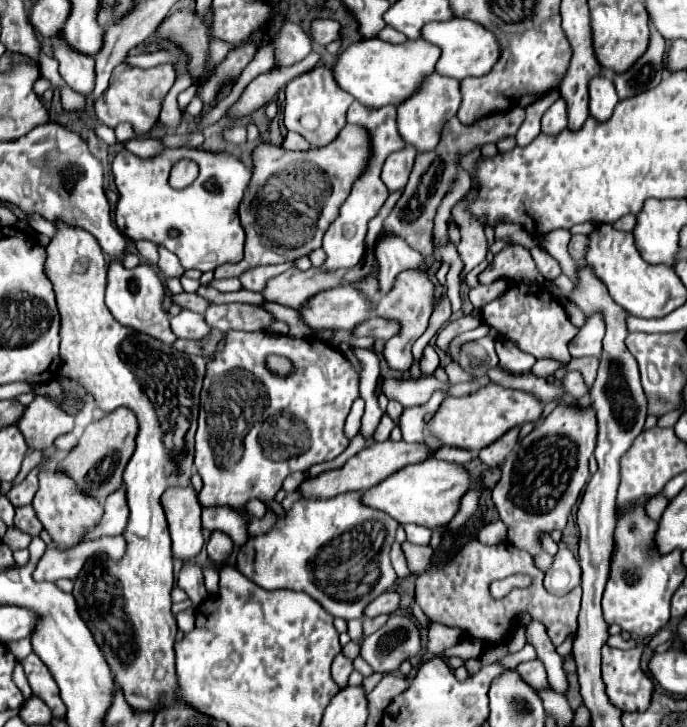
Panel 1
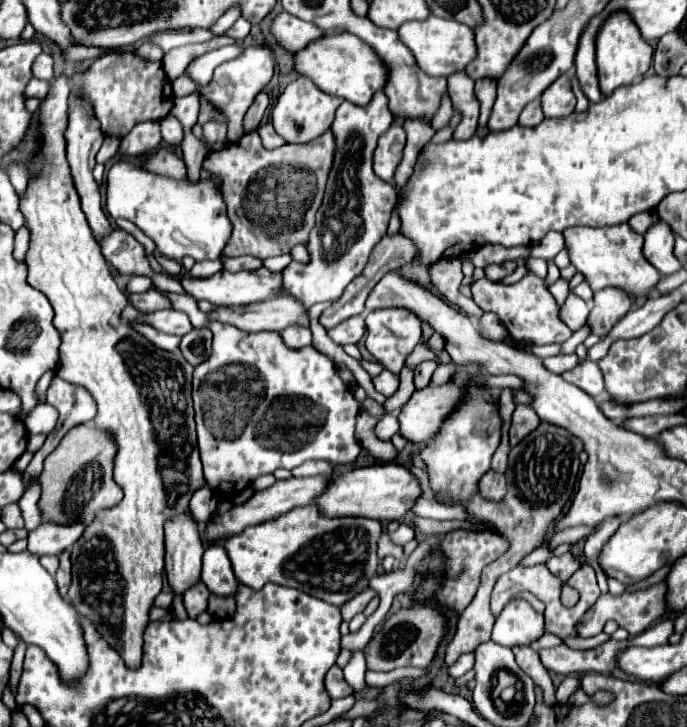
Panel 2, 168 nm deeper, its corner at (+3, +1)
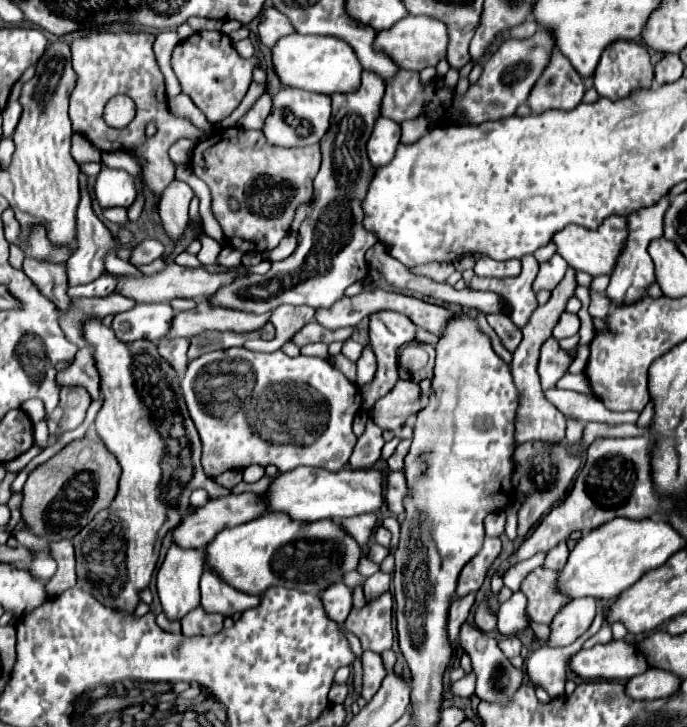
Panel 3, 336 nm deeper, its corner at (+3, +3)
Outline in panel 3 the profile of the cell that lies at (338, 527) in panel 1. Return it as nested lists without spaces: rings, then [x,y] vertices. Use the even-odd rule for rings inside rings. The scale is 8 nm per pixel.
[[[268,512],[252,522],[220,532],[206,546],[206,554],[206,566],[214,568],[228,584],[246,594],[262,594],[274,584],[320,594],[328,586],[342,582],[346,572],[358,570],[364,550],[340,522],[300,522],[290,520],[284,512]]]

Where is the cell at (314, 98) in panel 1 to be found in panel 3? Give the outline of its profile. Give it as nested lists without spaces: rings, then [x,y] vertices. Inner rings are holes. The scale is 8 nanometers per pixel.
[[[284,88],[272,98],[272,114],[266,120],[264,136],[274,146],[296,148],[320,142],[330,126],[330,96],[314,94],[298,88]]]

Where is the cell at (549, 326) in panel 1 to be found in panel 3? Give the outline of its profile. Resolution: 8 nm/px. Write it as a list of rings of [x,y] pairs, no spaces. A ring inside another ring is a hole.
[[[532,254],[522,258],[522,274],[516,278],[472,278],[472,288],[482,292],[494,292],[508,304],[508,316],[520,330],[530,322],[532,312],[538,308],[536,292],[532,284],[538,274],[538,260]]]

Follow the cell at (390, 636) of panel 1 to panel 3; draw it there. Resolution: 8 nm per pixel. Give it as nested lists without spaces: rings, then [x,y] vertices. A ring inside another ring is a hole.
[[[470,594],[470,596],[464,596],[460,600],[452,600],[450,604],[450,610],[448,610],[448,640],[454,642],[458,638],[458,632],[460,632],[460,626],[464,624],[464,620],[468,618],[470,614],[470,608],[474,604],[474,598],[476,594]]]

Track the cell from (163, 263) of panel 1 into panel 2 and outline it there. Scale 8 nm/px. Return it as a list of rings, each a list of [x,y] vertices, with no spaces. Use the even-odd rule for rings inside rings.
[[[120,218],[120,220],[116,220],[116,224],[118,224],[118,228],[126,230],[128,234],[132,234],[132,236],[134,236],[134,238],[136,238],[136,240],[138,240],[138,242],[140,242],[144,248],[146,248],[146,252],[148,252],[148,254],[152,254],[152,252],[154,252],[156,244],[154,244],[154,242],[152,242],[152,240],[150,240],[150,238],[148,238],[148,236],[146,236],[146,234],[144,234],[140,228],[138,228],[138,226],[134,226],[132,222],[122,220],[122,218]]]

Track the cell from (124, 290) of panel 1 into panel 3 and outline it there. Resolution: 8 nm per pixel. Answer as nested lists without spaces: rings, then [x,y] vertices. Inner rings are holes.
[[[160,338],[158,352],[162,358],[174,364],[174,368],[178,368],[178,374],[182,374],[188,366],[188,358],[186,358],[188,346],[190,346],[188,338]]]

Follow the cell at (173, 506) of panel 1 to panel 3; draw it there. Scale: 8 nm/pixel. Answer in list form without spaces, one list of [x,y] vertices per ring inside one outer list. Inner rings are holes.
[[[172,544],[156,578],[158,596],[164,608],[164,614],[170,620],[180,620],[190,608],[196,608],[200,604],[200,578],[206,570],[206,554],[204,550],[186,550],[178,544]]]

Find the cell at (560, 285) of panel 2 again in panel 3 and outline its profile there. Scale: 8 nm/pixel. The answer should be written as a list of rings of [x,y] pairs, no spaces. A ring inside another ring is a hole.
[[[568,268],[566,276],[560,280],[560,284],[552,290],[552,296],[550,300],[536,308],[534,310],[534,316],[530,318],[530,324],[526,324],[526,328],[522,330],[524,338],[520,342],[520,346],[516,348],[514,352],[514,360],[512,360],[512,378],[514,378],[514,384],[516,384],[516,390],[518,390],[518,396],[520,396],[520,402],[518,402],[518,414],[524,414],[528,416],[528,422],[522,424],[522,422],[516,422],[516,436],[514,436],[514,442],[516,446],[528,442],[528,440],[546,440],[546,442],[562,442],[564,440],[564,430],[566,430],[566,416],[556,408],[552,406],[544,394],[542,394],[542,388],[540,388],[540,376],[538,376],[538,356],[540,356],[540,348],[542,344],[552,336],[552,330],[554,326],[558,324],[564,308],[566,308],[566,302],[570,296],[574,296],[574,288],[576,288],[576,280],[574,280],[574,270]]]

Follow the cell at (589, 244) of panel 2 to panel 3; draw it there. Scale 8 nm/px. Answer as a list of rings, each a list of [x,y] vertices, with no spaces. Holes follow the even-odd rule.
[[[610,216],[610,220],[604,220],[596,230],[582,228],[578,224],[570,224],[554,234],[552,242],[556,244],[556,252],[576,270],[588,272],[590,276],[610,276],[616,268],[618,256],[626,248],[628,240],[628,220],[624,216]]]

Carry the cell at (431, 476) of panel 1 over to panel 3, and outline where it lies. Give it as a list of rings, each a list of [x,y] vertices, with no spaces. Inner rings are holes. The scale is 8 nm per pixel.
[[[302,466],[302,468],[294,468],[292,472],[280,474],[272,482],[272,486],[264,494],[264,498],[266,498],[268,510],[286,512],[292,520],[314,522],[314,520],[324,520],[324,518],[350,518],[350,516],[360,516],[360,514],[368,514],[368,512],[378,512],[384,506],[384,482],[386,482],[386,474],[378,468],[364,468],[364,470],[342,468],[338,472],[326,472],[322,468]]]

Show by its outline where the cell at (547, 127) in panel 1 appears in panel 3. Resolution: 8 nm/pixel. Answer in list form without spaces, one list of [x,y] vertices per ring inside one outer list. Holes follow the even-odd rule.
[[[560,52],[554,54],[556,56],[552,58],[550,68],[546,68],[546,72],[530,92],[528,106],[536,114],[552,108],[572,110],[582,102],[586,90],[584,80],[578,76],[572,64]]]

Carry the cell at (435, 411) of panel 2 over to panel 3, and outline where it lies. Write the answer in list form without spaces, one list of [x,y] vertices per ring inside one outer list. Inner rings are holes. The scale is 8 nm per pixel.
[[[398,380],[398,384],[374,404],[374,422],[382,430],[398,432],[410,416],[416,416],[426,406],[420,384],[414,380]]]

